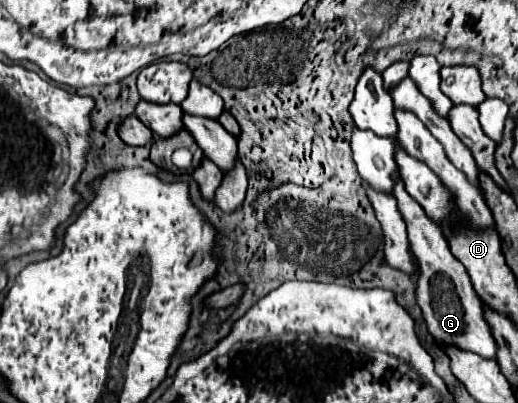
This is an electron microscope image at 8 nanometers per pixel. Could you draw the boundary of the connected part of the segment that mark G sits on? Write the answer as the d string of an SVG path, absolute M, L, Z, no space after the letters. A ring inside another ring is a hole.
M394 173L392 195L396 197L398 211L408 225L410 251L420 263L416 297L430 335L440 345L458 345L458 349L478 353L480 357L494 357L494 339L490 337L490 329L486 329L486 321L482 321L482 301L474 293L464 265L450 253L444 233L434 221L430 221L430 217L426 217L426 211L406 193L398 173Z

